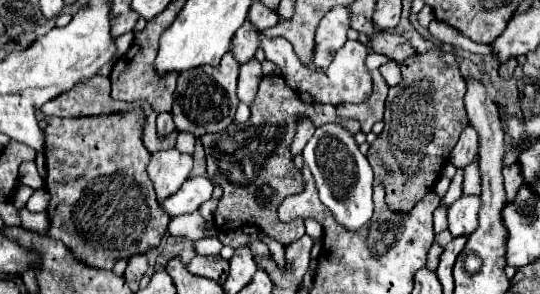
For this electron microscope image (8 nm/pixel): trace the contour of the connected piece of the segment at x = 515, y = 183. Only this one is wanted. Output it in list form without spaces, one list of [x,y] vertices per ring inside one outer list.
[[[512,163],[504,167],[504,185],[506,185],[507,201],[514,201],[518,187],[522,185],[520,177],[520,163]]]

